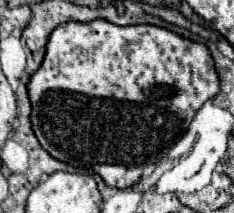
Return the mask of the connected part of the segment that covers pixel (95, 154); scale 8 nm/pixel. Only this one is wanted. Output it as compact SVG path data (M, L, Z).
M96 19L92 23L78 23L78 21L70 21L66 25L60 25L52 31L50 41L46 45L46 55L44 61L40 65L40 69L30 77L30 85L28 85L28 93L30 93L30 101L32 101L32 129L40 141L40 145L58 161L70 163L74 167L90 167L94 169L108 187L130 187L134 181L140 179L142 171L146 165L156 163L166 149L170 149L174 145L174 141L178 137L182 137L192 121L192 117L196 115L196 111L218 93L218 75L214 71L214 61L208 53L208 49L200 43L192 43L188 39L178 37L176 33L168 31L168 29L160 29L160 27L152 27L152 25L132 25L132 27L120 27L114 23L108 23L104 19Z

